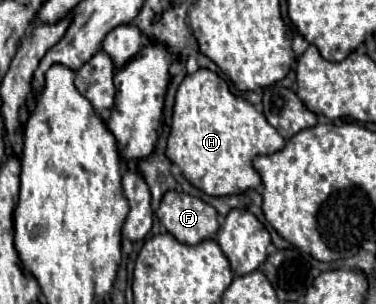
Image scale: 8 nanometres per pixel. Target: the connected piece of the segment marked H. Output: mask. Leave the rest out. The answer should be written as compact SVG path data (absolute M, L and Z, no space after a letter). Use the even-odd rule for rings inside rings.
M209 69L187 75L175 95L173 123L167 141L167 157L181 167L185 179L207 195L235 195L261 185L253 169L257 155L283 149L285 139L271 127L261 111L231 93L227 81Z

